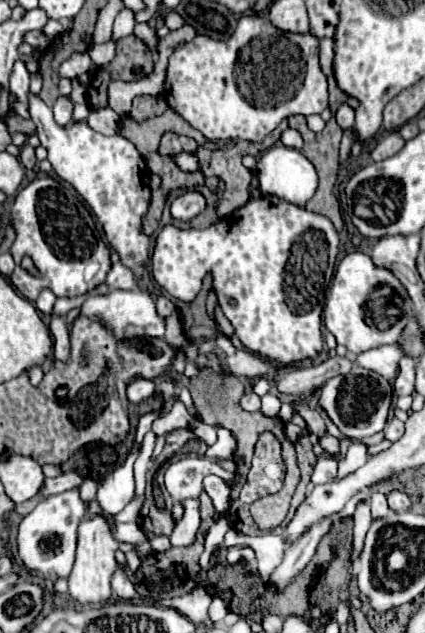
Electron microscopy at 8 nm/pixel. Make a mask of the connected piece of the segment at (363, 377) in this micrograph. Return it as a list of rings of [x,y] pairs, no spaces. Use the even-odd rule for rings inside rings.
[[[354,367],[350,373],[336,375],[334,379],[330,379],[326,387],[322,387],[318,403],[346,437],[364,439],[384,429],[390,401],[392,385],[382,375],[364,367]]]

